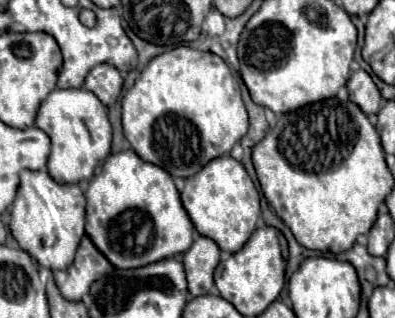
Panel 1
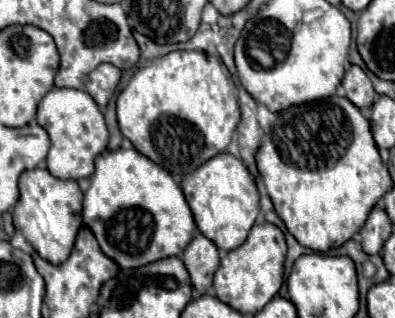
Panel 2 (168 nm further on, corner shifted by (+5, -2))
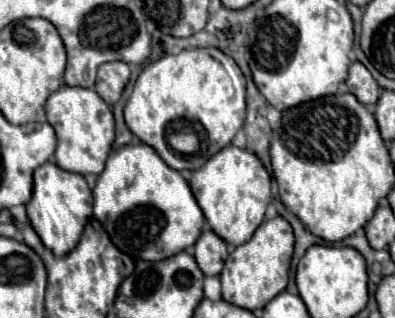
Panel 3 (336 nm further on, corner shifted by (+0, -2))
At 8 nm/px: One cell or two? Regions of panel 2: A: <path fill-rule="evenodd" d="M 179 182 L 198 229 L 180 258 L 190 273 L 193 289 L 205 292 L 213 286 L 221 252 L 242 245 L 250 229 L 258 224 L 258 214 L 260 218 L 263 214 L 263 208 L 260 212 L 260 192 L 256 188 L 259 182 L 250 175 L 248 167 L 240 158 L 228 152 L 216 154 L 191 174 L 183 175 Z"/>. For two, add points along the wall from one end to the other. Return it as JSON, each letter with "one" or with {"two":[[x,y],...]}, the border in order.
{"A":{"two":[[198,232],[205,235],[220,252]]}}

